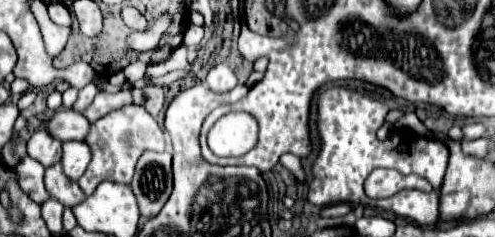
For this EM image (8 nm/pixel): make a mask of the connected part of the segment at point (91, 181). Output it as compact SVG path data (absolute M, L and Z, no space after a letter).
M127 105L95 121L91 125L91 133L87 133L85 137L85 143L91 147L91 163L79 179L79 187L83 189L85 195L91 195L101 181L115 181L115 183L127 185L133 177L137 159L145 151L165 149L165 133L159 127L159 123L143 107Z

